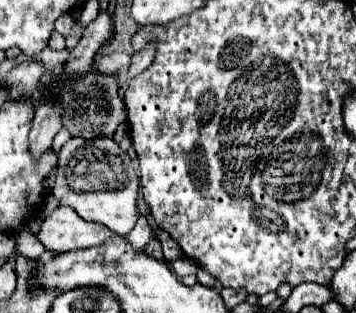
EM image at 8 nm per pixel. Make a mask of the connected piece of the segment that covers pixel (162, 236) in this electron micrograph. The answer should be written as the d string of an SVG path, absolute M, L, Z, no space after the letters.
M153 224L153 230L157 232L157 238L159 238L161 246L163 246L165 260L171 262L171 260L179 258L179 256L181 256L181 248L179 248L179 244L177 244L177 242L167 234L167 232L161 232L161 228L157 228L157 224Z

